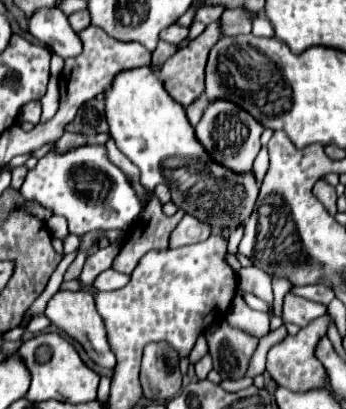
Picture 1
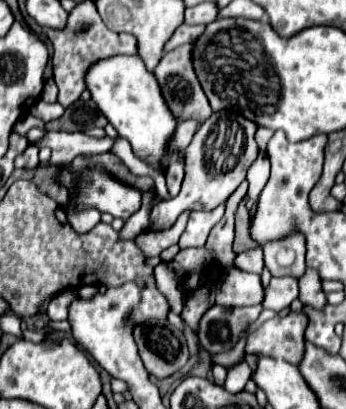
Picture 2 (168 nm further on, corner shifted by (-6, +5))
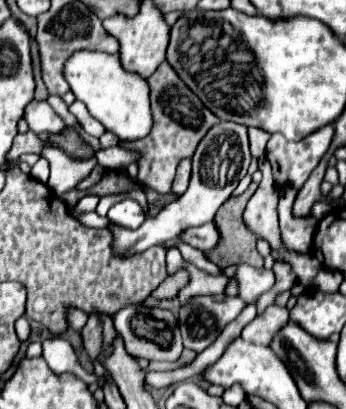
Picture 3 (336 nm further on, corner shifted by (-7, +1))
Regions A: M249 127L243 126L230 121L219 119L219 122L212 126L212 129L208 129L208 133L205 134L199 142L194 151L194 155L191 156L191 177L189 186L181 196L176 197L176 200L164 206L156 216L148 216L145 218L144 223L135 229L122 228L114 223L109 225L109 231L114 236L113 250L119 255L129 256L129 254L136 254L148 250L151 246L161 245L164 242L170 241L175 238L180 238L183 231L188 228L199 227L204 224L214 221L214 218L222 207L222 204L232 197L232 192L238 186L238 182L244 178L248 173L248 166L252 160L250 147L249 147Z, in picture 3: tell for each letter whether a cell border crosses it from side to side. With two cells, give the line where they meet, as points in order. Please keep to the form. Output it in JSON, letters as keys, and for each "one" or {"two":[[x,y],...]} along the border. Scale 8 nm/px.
{"A":"one"}

